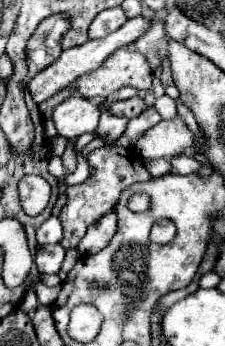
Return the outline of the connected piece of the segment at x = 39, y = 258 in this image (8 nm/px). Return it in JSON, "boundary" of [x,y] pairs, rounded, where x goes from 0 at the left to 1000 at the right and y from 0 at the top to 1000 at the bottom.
{"boundary":[[[204,705],[169,717],[151,757],[178,792],[258,792],[284,757],[284,740],[293,740],[293,723],[267,705]]]}

